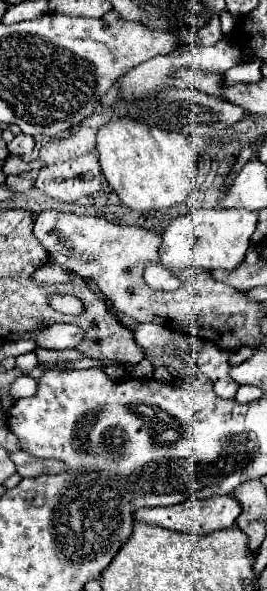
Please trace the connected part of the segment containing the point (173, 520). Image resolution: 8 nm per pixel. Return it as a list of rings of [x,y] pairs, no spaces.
[[[221,495],[221,497],[211,497],[211,499],[189,499],[185,503],[169,505],[169,507],[149,507],[149,509],[137,509],[135,511],[135,521],[145,521],[151,525],[159,525],[165,529],[173,531],[185,531],[193,535],[209,535],[219,529],[227,529],[235,525],[235,519],[241,513],[241,505],[235,501],[233,495]]]

